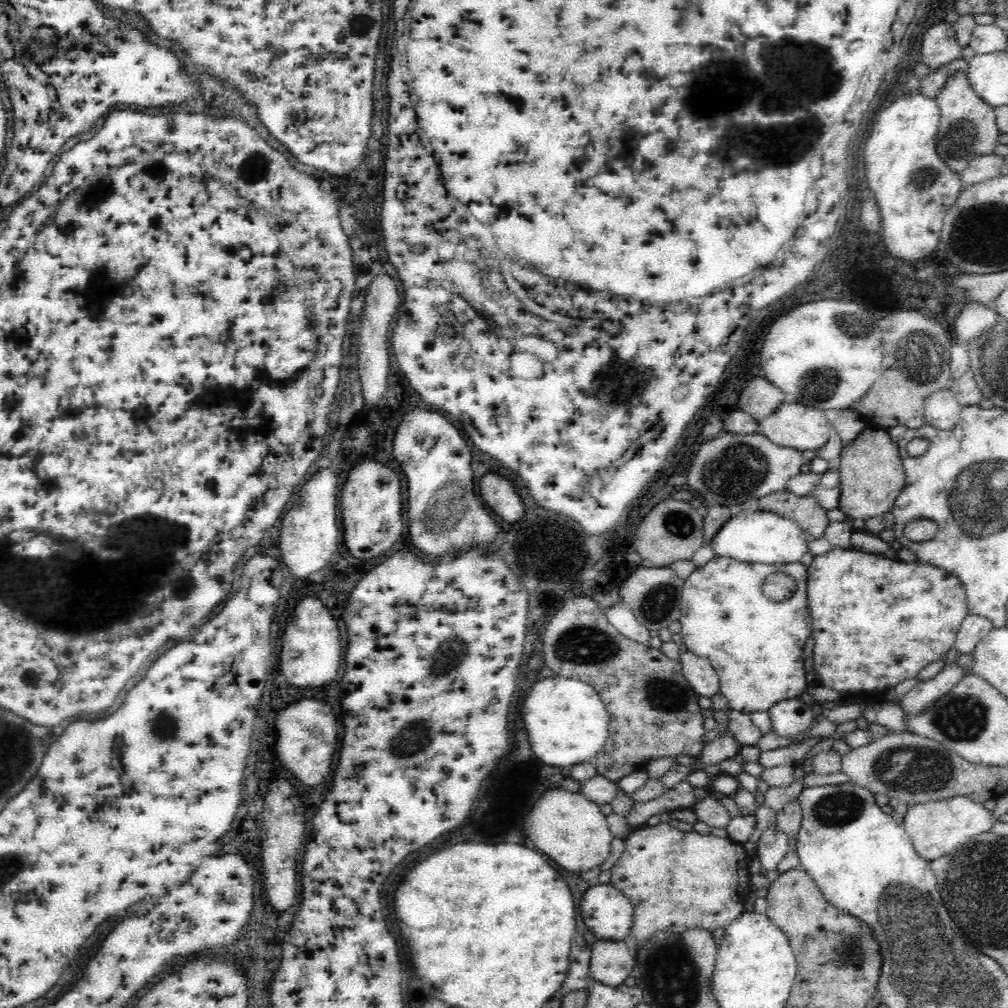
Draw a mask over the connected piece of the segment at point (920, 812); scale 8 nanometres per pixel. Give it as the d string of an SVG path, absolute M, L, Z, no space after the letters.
M953 796L937 801L918 803L909 807L903 818L903 827L918 856L934 860L950 854L958 845L982 832L989 831L995 819L992 812L967 796Z

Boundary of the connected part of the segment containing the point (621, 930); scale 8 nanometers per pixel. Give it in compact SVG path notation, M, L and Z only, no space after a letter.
M612 883L588 888L580 906L584 924L598 940L624 940L633 928L634 905Z

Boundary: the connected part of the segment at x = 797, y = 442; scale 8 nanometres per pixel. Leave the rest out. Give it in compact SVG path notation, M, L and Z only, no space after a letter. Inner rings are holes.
M786 402L760 426L762 434L772 443L796 448L800 452L815 452L822 448L834 432L822 409Z

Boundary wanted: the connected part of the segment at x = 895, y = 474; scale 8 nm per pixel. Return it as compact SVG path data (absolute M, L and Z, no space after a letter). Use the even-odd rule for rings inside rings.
M866 426L850 444L845 445L835 467L841 477L839 510L846 514L847 519L866 520L875 516L884 516L894 507L896 498L906 484L899 446L892 441L886 429Z

